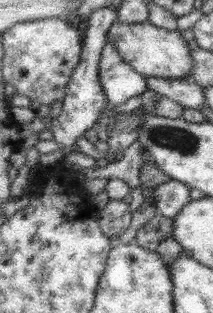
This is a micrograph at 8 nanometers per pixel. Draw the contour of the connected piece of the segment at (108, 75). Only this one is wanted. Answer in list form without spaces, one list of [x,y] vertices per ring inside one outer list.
[[[106,40],[105,46],[102,48],[101,60],[99,63],[99,84],[103,88],[103,94],[109,105],[123,104],[131,97],[141,95],[146,89],[145,77],[135,72],[127,63],[122,61],[122,56],[116,51],[111,40]]]

